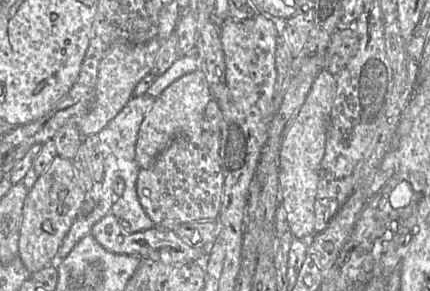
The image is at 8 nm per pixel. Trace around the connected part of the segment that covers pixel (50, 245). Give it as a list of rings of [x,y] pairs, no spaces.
[[[57,156],[50,167],[38,176],[23,205],[18,242],[18,256],[31,274],[57,261],[58,250],[79,216],[85,197],[86,190],[70,159]]]

